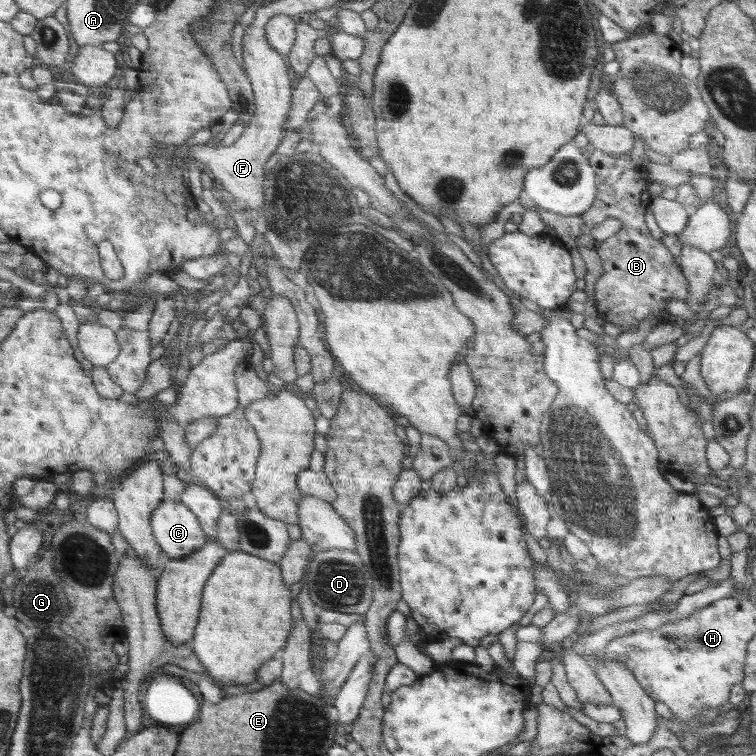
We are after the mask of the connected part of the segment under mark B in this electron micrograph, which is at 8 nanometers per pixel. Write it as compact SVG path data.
M595 149L588 156L597 171L597 202L580 218L590 230L608 217L622 221L622 228L614 237L598 246L597 252L606 271L598 278L594 288L598 315L605 322L618 326L620 334L636 332L640 322L644 322L648 316L658 318L660 324L669 323L667 319L670 314L666 312L666 304L672 300L687 300L691 292L682 267L676 264L668 248L650 235L644 222L644 213L652 202L652 196L648 193L648 172L633 165L630 152L610 156Z

